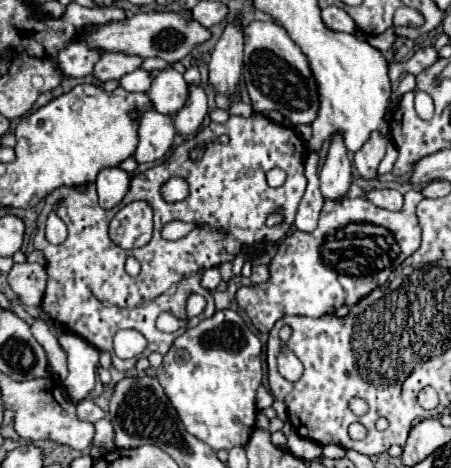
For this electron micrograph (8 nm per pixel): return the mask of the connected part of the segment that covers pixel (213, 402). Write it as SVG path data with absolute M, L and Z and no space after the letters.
M219 310L211 318L201 320L195 328L187 328L177 336L171 350L163 356L157 378L161 380L171 404L177 408L185 428L213 450L231 450L249 442L257 414L255 392L261 384L261 342L235 310Z

